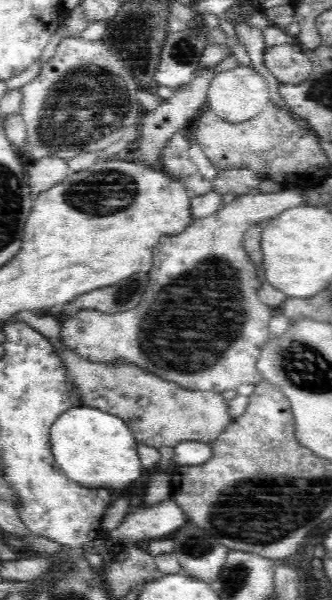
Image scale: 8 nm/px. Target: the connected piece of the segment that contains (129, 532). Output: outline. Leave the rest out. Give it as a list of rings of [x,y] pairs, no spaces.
[[[168,497],[151,507],[138,506],[133,509],[119,527],[109,530],[109,541],[117,539],[123,543],[151,541],[175,533],[189,521],[189,516],[175,500]]]

